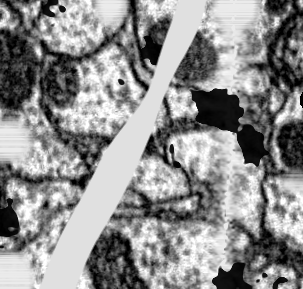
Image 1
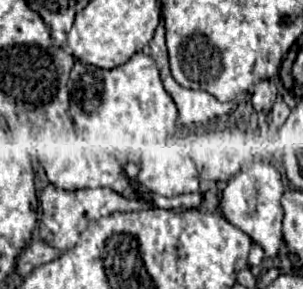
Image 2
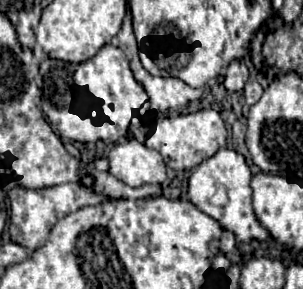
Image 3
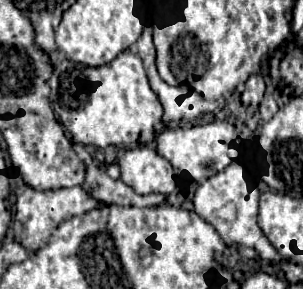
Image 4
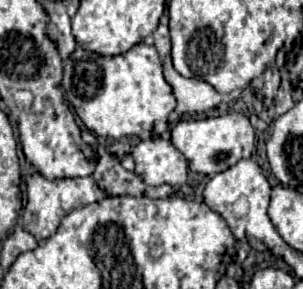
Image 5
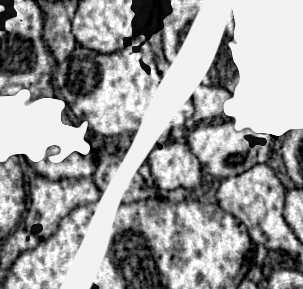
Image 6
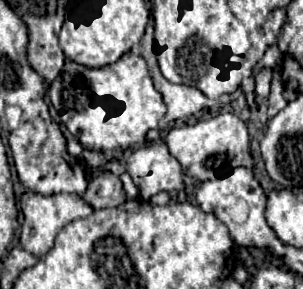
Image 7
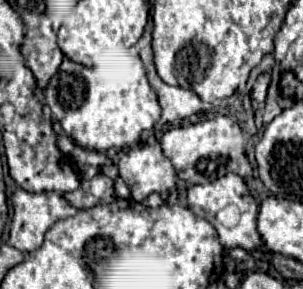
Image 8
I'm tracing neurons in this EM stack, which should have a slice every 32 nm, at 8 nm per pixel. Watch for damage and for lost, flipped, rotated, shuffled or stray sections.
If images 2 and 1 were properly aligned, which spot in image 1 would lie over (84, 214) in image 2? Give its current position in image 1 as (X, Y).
(45, 205)

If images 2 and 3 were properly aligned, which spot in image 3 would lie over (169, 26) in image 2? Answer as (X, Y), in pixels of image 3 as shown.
(136, 15)

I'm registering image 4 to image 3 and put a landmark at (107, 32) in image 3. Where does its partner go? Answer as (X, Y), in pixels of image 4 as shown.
(126, 38)

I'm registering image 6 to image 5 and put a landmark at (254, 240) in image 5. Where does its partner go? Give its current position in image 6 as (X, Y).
(271, 241)

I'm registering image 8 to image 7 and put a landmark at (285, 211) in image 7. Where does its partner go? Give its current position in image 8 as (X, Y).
(276, 217)

